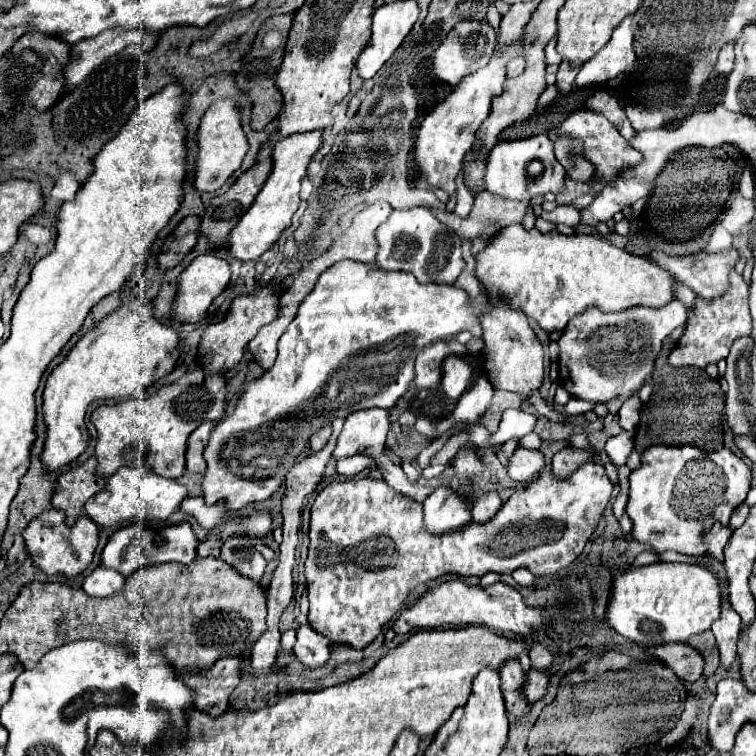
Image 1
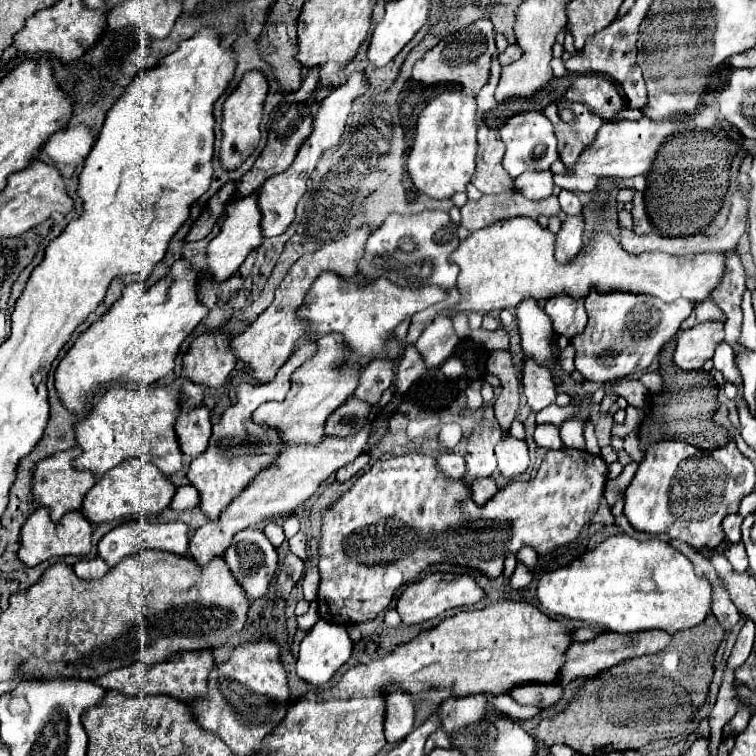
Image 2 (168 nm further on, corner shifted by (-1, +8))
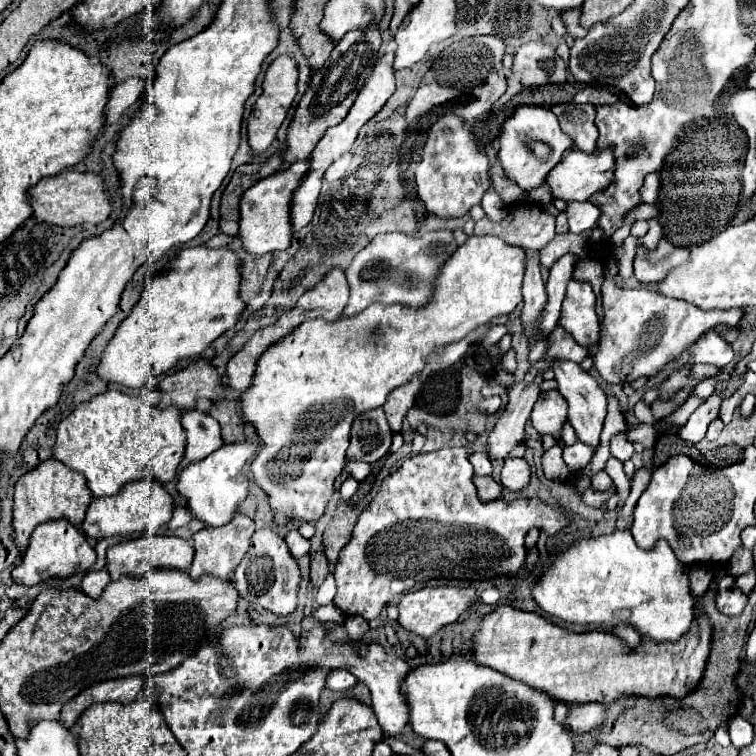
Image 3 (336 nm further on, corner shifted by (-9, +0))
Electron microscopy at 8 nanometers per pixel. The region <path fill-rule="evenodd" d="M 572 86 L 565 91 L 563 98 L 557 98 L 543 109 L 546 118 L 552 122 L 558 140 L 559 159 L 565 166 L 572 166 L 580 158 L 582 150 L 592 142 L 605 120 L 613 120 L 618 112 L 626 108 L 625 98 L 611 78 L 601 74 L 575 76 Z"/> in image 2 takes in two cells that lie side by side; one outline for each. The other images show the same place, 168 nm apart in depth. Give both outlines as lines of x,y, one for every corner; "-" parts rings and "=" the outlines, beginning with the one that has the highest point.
601,74
575,76
572,86
565,91
565,98
586,105
603,121
613,120
618,112
626,108
625,98
611,78
=
565,97
550,102
543,113
552,122
558,140
559,159
567,167
580,158
582,150
592,142
604,122
586,105

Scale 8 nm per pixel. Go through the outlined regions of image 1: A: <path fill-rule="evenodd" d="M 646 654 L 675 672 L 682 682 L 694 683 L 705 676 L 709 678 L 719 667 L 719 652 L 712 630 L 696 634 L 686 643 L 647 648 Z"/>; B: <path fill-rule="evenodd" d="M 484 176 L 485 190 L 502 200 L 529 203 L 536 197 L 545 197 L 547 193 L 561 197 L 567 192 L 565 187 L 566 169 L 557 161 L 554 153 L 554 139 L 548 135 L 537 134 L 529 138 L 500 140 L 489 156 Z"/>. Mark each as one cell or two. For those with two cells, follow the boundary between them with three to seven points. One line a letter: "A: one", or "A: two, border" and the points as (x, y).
A: two, border (685, 643), (696, 648), (704, 659), (703, 675)
B: one

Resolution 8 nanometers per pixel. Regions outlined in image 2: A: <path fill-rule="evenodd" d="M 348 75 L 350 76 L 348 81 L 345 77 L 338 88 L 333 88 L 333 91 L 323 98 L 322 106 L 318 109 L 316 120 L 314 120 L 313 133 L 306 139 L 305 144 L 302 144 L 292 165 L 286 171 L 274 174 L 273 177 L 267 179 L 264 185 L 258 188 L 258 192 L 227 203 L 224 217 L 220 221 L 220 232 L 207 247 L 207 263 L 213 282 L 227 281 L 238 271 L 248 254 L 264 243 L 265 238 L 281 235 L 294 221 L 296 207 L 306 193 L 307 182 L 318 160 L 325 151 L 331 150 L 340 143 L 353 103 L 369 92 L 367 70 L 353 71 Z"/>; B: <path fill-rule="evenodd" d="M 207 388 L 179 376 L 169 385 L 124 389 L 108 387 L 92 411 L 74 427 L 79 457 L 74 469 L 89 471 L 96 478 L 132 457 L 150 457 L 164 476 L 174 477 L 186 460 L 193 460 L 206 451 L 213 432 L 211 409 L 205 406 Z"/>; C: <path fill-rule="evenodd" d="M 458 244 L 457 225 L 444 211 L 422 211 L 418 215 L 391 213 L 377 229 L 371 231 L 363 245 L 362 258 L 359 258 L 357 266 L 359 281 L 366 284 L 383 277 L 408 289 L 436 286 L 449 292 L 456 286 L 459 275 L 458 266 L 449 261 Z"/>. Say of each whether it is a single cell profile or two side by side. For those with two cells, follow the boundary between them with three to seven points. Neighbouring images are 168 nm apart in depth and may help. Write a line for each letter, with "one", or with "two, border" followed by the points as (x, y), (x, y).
A: two, border (258, 192), (257, 205), (261, 213), (260, 227), (264, 238)
B: two, border (203, 403), (184, 412), (173, 423), (178, 448), (184, 459)
C: one

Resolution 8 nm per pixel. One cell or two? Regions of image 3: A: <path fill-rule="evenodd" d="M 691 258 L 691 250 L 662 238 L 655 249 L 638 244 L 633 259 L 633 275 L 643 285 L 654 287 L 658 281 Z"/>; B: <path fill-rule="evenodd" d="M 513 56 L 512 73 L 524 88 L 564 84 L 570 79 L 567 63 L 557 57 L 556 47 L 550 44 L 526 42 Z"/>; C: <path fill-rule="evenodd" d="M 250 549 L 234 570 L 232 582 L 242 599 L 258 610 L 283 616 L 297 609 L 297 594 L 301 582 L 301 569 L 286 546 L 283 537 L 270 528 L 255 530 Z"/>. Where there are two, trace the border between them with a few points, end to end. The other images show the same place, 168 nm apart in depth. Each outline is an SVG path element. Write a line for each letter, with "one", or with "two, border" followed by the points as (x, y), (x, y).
A: one
B: one
C: one

